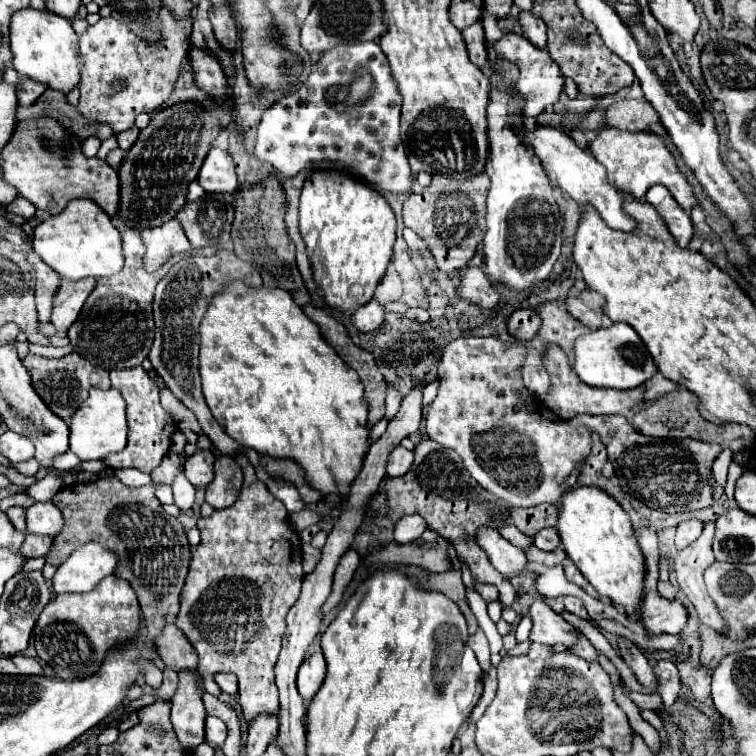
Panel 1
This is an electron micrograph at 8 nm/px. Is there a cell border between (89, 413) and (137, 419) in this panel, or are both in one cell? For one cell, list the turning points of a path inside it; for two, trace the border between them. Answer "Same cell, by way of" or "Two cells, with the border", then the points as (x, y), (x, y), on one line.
Two cells, with the border (104, 461), (108, 454), (120, 453), (120, 450), (126, 447), (128, 435), (124, 397), (117, 388), (111, 387)

